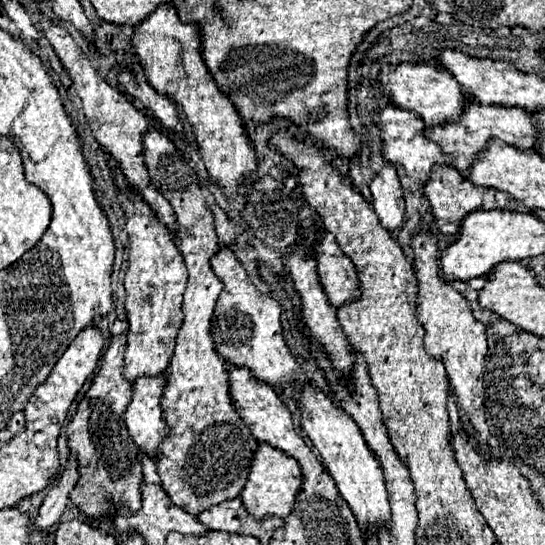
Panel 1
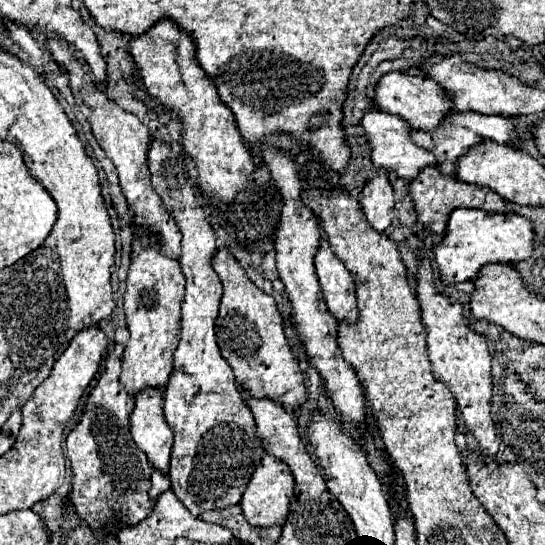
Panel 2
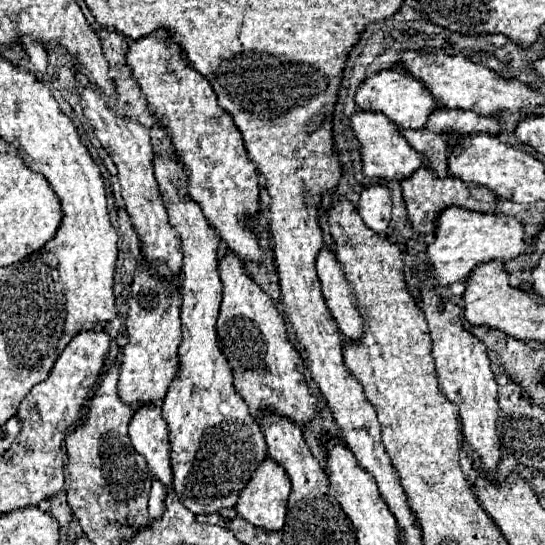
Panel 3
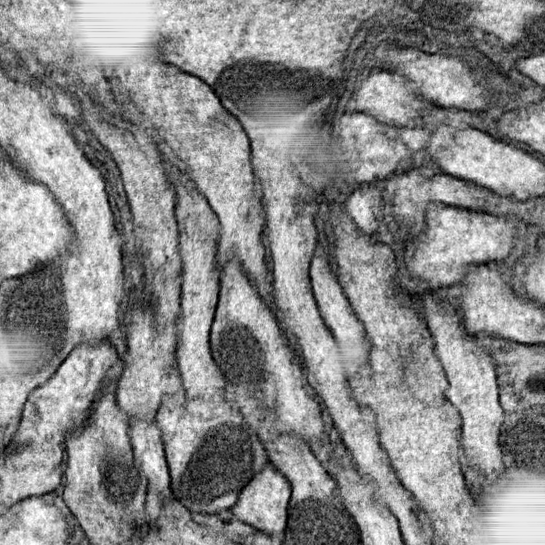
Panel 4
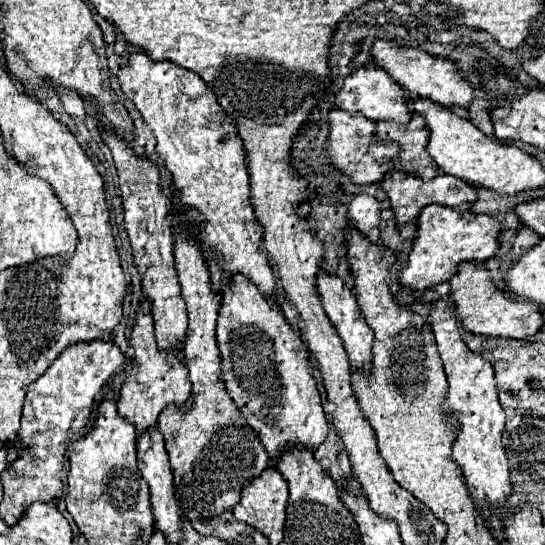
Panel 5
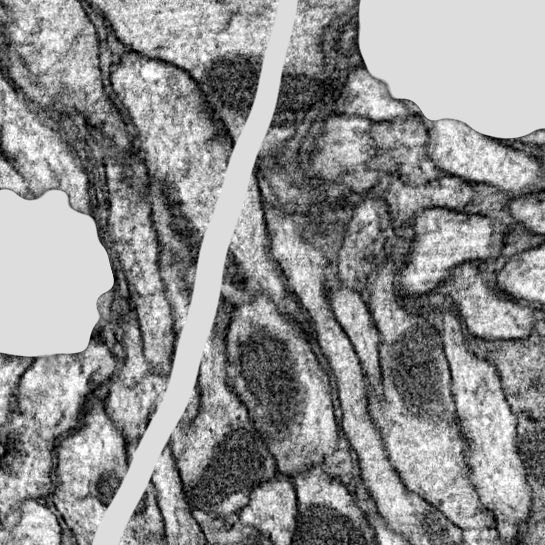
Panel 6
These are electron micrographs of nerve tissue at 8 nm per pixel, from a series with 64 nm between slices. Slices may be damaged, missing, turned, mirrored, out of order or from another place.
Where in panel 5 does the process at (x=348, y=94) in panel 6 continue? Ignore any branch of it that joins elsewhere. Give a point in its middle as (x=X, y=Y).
(x=368, y=91)

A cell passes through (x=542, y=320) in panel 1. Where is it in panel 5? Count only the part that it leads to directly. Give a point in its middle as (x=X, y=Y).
(x=486, y=311)

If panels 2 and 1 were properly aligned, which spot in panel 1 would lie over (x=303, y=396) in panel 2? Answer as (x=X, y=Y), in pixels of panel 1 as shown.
(x=302, y=387)

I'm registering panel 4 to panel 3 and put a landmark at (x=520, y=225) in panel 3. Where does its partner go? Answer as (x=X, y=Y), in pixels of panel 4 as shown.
(x=521, y=225)

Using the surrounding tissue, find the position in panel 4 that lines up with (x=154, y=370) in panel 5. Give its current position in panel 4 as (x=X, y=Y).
(x=150, y=376)

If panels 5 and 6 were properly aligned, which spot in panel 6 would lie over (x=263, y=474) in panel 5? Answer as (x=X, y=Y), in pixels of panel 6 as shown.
(x=271, y=477)

